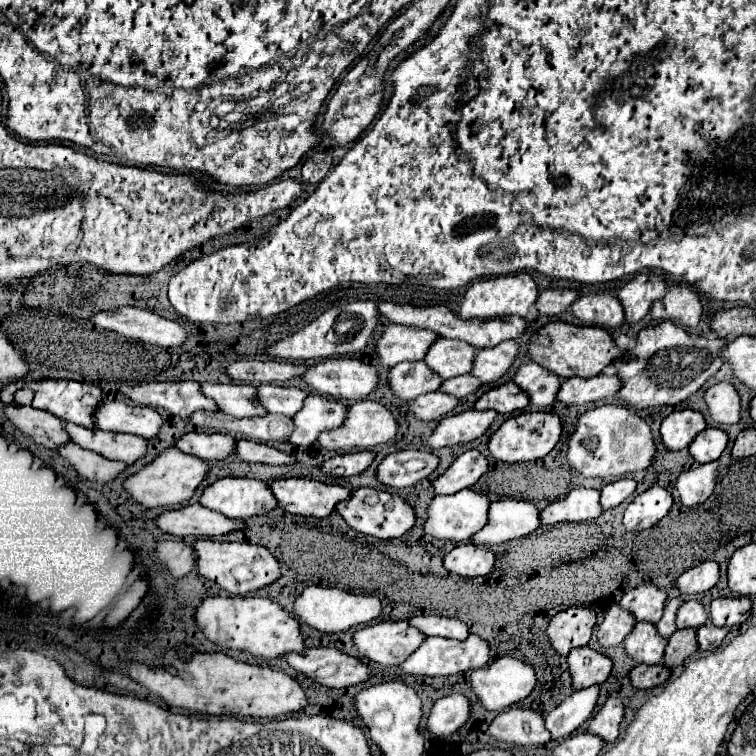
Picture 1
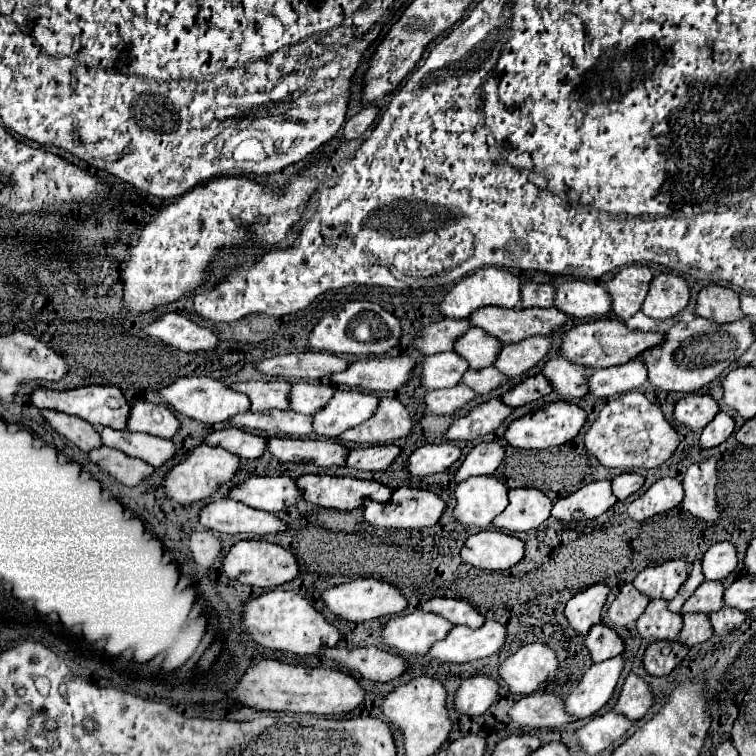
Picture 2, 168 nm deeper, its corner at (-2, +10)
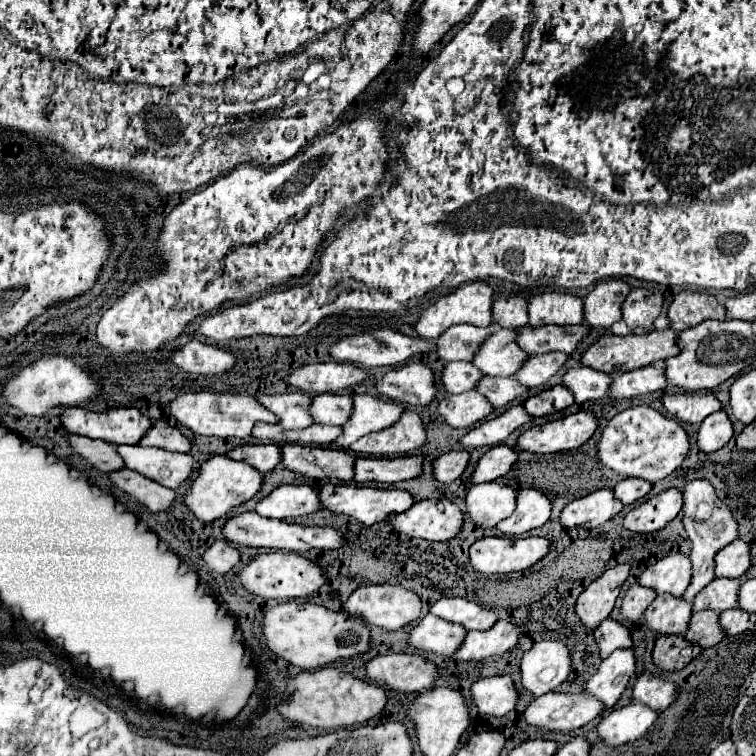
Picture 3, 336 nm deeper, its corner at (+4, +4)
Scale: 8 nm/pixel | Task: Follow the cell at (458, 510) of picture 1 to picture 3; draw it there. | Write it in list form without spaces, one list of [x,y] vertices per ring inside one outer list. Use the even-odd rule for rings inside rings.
[[[498,482],[474,484],[466,496],[468,514],[476,524],[492,528],[514,512],[516,494],[518,492],[514,488]]]

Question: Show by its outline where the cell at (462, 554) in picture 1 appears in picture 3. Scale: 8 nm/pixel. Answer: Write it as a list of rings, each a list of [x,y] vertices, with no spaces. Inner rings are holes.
[[[482,538],[470,548],[474,570],[484,574],[508,574],[534,566],[552,548],[546,538]]]

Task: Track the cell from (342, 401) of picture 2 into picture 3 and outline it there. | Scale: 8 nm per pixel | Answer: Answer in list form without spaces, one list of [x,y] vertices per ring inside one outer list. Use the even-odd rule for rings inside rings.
[[[370,394],[354,396],[354,414],[348,424],[344,424],[344,436],[336,440],[338,448],[348,450],[350,444],[360,440],[370,432],[382,432],[384,428],[394,426],[404,412],[402,404],[386,402]]]

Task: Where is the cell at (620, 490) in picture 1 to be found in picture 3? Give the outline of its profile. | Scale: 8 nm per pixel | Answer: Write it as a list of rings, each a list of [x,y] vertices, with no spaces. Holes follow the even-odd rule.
[[[624,478],[614,486],[614,496],[622,504],[632,504],[636,500],[642,500],[652,490],[652,484],[640,478]]]

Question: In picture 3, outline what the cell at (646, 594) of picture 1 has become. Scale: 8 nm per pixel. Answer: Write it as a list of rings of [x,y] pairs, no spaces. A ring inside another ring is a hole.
[[[670,554],[648,566],[640,576],[640,584],[654,588],[658,594],[670,592],[674,596],[682,596],[692,578],[690,558],[684,554]]]

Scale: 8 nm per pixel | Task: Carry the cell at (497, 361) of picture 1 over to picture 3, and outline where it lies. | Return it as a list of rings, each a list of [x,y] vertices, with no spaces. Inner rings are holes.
[[[562,352],[532,356],[532,358],[528,358],[528,364],[524,364],[524,368],[520,368],[516,378],[528,388],[544,386],[564,366],[566,360],[568,360],[568,356]]]

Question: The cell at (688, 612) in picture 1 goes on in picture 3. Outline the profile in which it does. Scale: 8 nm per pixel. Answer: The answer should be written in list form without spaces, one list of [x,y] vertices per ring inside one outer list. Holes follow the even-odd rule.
[[[716,578],[694,598],[694,612],[706,610],[706,608],[716,610],[716,612],[736,608],[738,606],[738,590],[740,590],[740,580]]]

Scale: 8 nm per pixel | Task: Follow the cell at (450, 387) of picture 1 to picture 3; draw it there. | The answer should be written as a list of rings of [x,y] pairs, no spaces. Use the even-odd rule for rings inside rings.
[[[484,376],[484,380],[480,380],[480,394],[488,396],[488,400],[492,402],[494,408],[502,408],[508,406],[512,400],[516,400],[518,396],[522,396],[524,392],[528,392],[526,386],[522,386],[516,378],[492,378],[492,376]]]

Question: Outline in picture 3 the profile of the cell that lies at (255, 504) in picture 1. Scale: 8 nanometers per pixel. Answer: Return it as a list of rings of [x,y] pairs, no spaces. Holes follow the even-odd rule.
[[[280,486],[270,496],[258,502],[258,514],[266,518],[290,520],[314,514],[322,508],[316,488],[310,486]]]

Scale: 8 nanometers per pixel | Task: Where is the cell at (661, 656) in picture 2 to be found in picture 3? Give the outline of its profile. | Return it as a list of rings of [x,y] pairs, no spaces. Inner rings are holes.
[[[668,634],[668,636],[658,636],[656,638],[656,646],[654,646],[654,664],[664,668],[664,670],[682,670],[684,666],[688,666],[690,660],[694,660],[700,654],[700,646],[694,646],[692,656],[684,658],[680,656],[680,650],[686,646],[688,642],[684,640],[684,636],[680,634]]]

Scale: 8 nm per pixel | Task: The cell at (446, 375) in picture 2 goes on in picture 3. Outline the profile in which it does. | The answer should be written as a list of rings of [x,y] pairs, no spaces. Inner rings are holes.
[[[448,362],[442,374],[442,384],[450,394],[462,394],[474,390],[480,384],[482,376],[484,374],[474,364]]]

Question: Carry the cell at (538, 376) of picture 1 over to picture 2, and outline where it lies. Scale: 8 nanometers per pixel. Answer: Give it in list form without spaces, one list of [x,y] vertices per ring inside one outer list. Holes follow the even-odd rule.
[[[562,356],[544,362],[542,376],[552,384],[554,392],[562,394],[568,400],[586,394],[586,368],[572,364]]]

